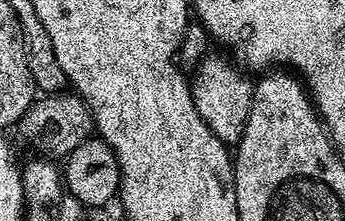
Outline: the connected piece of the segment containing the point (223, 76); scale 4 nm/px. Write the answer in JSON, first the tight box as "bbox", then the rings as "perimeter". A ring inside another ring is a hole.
{"bbox":[189,53,255,145],"perimeter":[[[208,53],[196,64],[193,68],[195,76],[192,74],[189,79],[191,96],[193,105],[197,105],[197,113],[201,113],[201,121],[205,121],[209,129],[213,129],[216,137],[222,143],[237,145],[243,136],[245,121],[249,121],[255,83],[247,80],[248,72],[241,69],[238,62],[232,61],[226,54],[223,55]]]}

